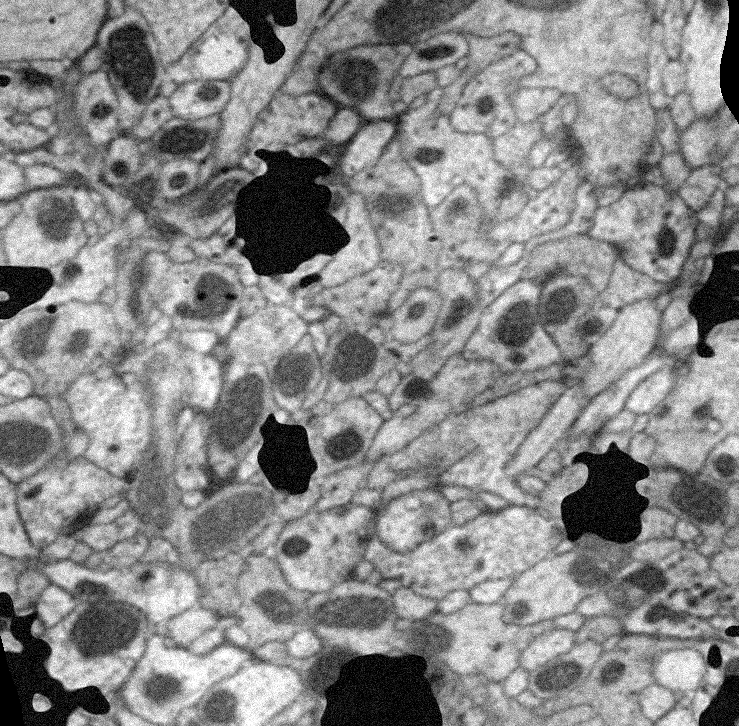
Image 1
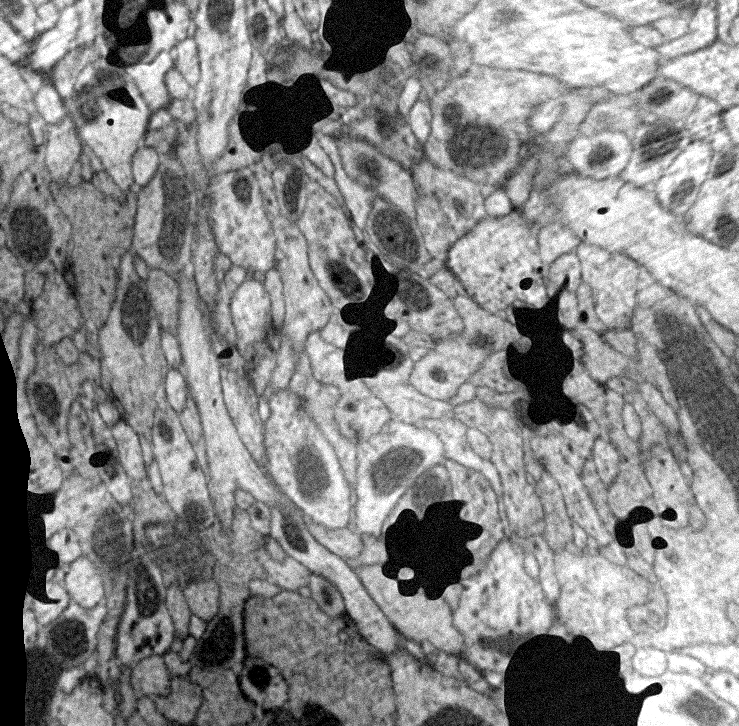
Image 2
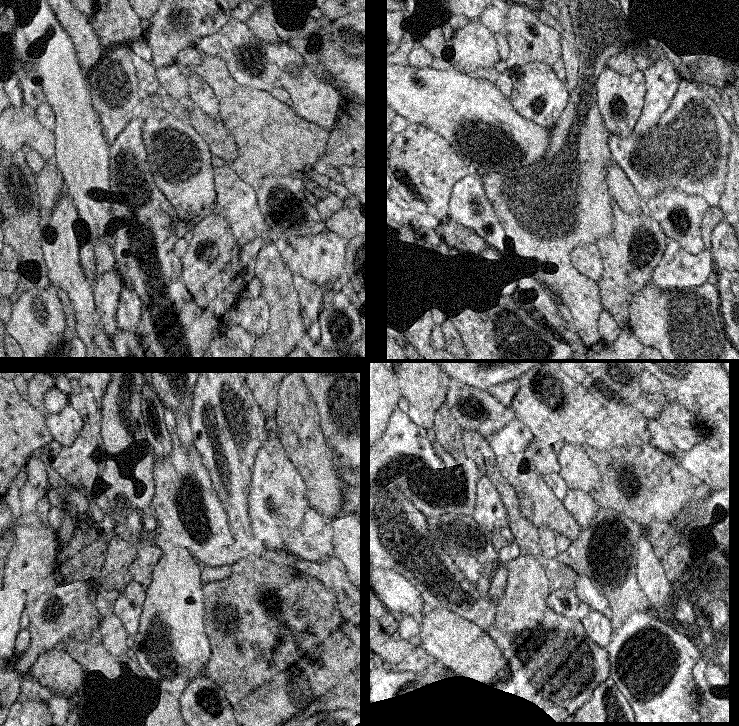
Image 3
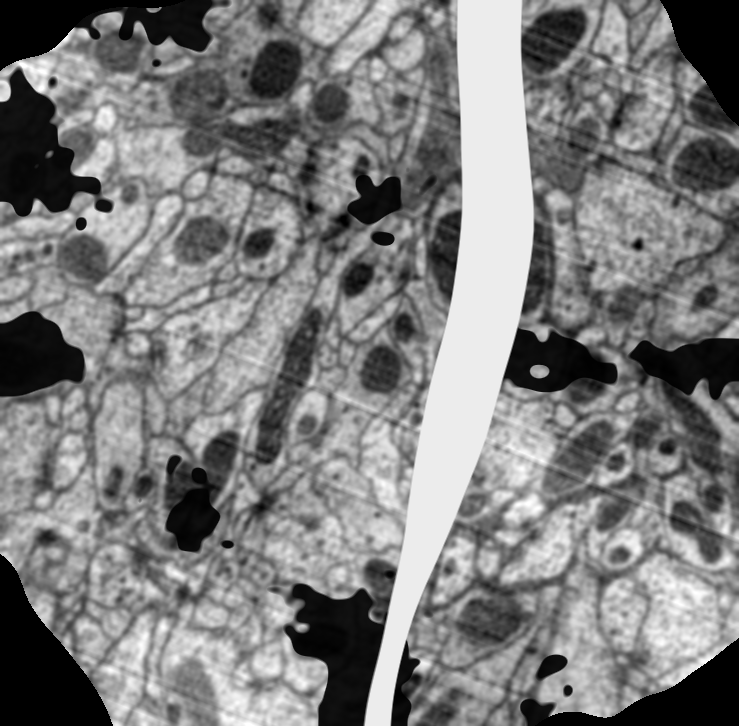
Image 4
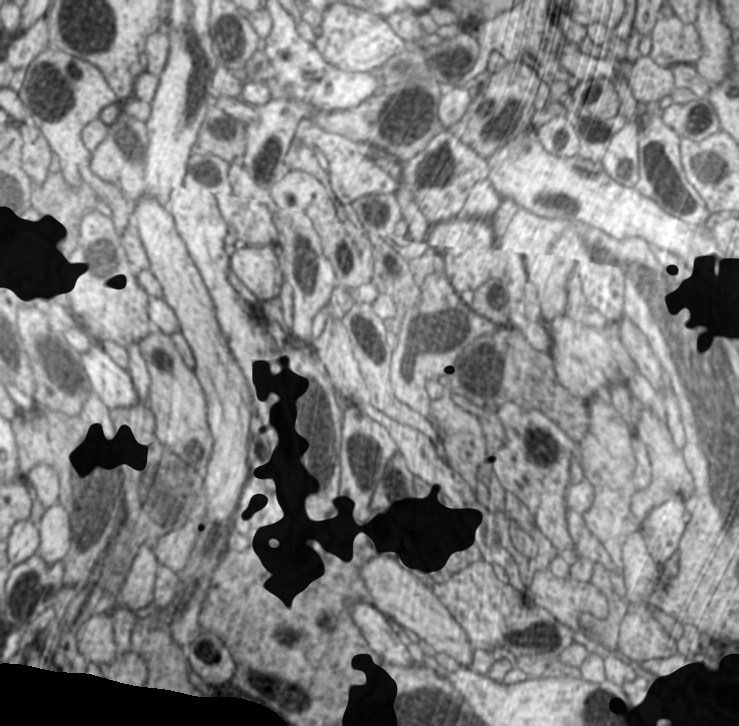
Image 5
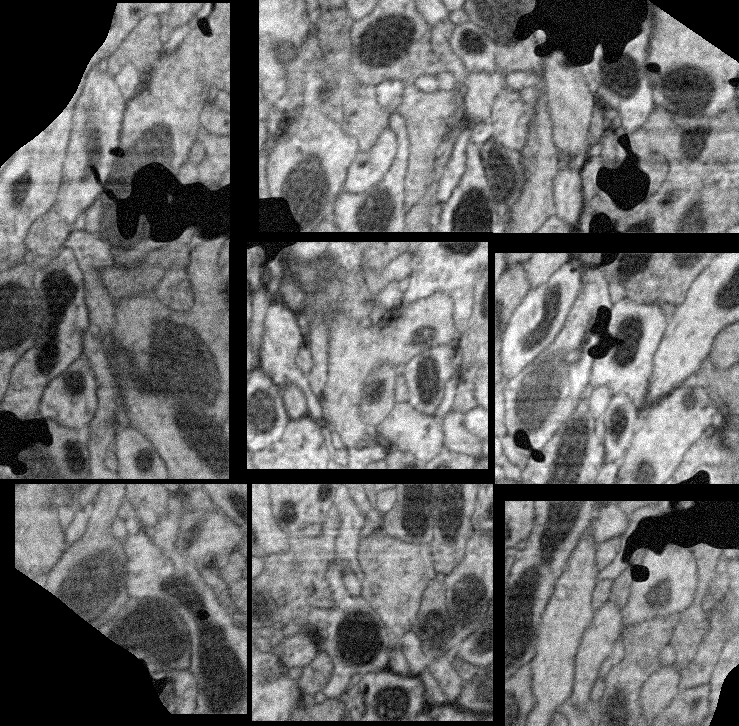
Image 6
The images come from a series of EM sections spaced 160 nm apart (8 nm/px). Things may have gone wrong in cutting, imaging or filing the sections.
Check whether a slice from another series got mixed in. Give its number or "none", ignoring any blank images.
none

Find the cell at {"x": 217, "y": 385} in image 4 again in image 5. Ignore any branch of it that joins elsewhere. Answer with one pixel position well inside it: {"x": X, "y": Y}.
{"x": 336, "y": 352}

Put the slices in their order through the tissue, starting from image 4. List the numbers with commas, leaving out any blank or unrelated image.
4, 1, 2, 5, 6, 3

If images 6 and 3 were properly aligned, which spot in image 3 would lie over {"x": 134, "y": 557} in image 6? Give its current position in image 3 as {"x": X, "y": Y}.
{"x": 520, "y": 3}

